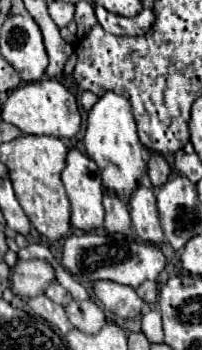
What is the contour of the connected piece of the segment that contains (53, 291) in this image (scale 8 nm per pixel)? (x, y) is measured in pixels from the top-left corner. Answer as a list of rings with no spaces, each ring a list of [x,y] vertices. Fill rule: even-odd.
[[[57,281],[55,283],[51,283],[49,287],[47,287],[47,291],[45,291],[45,295],[49,297],[49,299],[53,299],[55,303],[59,303],[59,305],[67,305],[73,297],[71,297],[71,293],[65,289],[65,287],[61,287]]]

